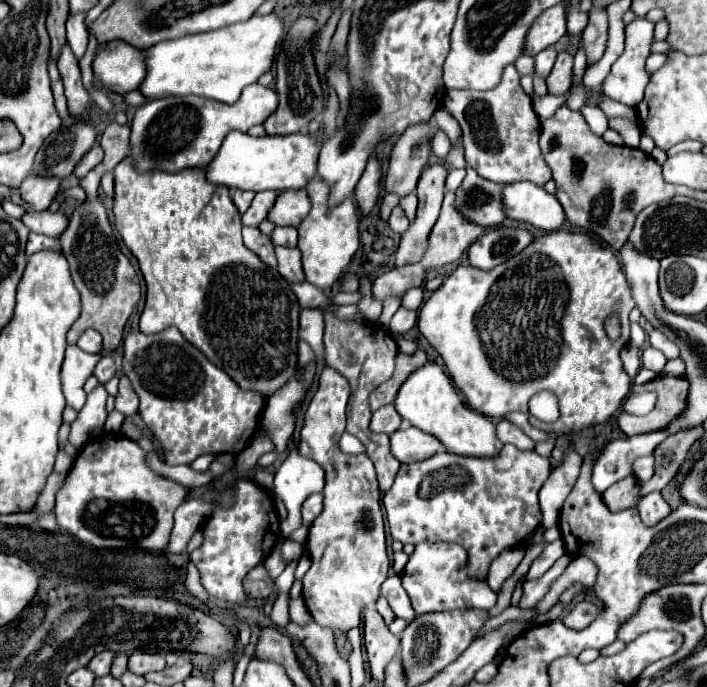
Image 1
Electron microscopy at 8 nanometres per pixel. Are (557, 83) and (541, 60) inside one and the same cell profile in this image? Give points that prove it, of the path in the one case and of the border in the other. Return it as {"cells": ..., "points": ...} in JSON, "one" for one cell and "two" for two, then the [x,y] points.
{"cells":"two","points":[[546,77],[550,75],[550,72],[552,71],[554,64],[556,63],[557,55],[559,53]]}

